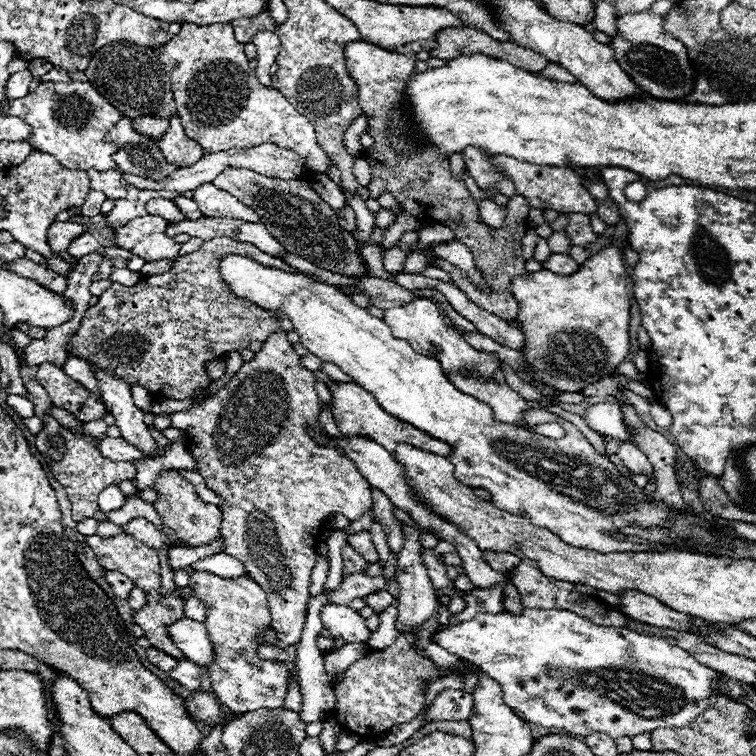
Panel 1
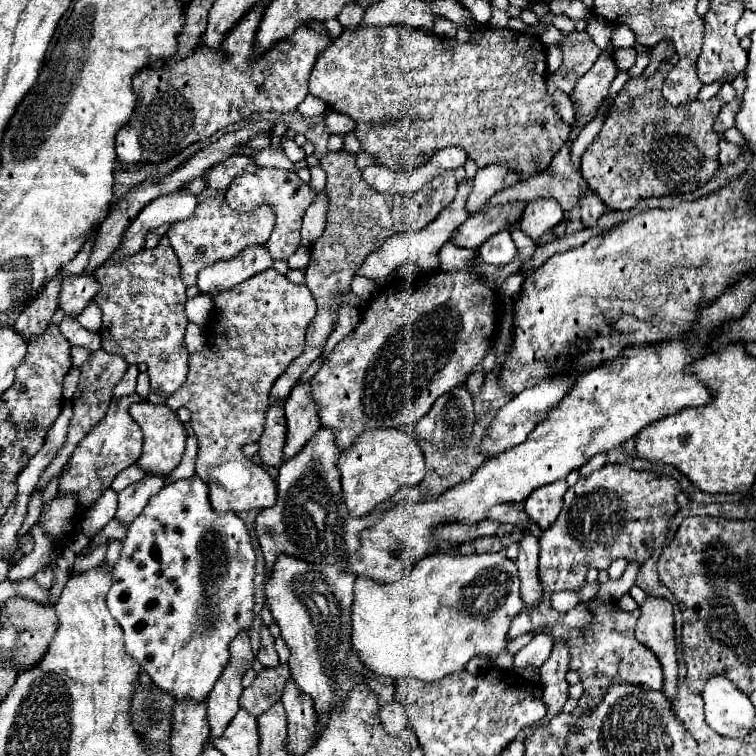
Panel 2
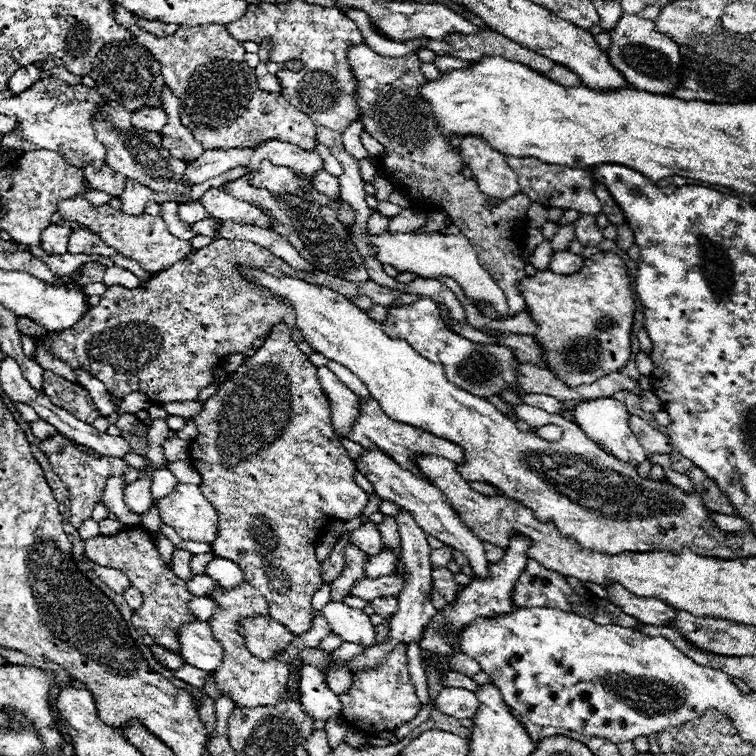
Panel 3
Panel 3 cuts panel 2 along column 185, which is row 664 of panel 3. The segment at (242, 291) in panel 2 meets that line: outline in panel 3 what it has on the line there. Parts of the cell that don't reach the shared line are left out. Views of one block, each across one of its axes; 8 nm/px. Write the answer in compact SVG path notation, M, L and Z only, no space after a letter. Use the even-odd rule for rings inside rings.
M406 646L394 648L390 658L366 672L352 674L352 688L340 696L342 702L342 718L352 726L354 730L360 730L364 734L376 734L382 730L394 730L406 722L410 722L418 710L420 702L416 698L410 672L408 672L408 660L406 660Z

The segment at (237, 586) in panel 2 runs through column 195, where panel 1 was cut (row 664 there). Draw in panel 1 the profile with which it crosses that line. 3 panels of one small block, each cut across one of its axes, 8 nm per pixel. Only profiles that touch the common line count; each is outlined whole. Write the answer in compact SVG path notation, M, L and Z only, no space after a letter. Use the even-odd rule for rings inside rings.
M524 608L520 614L478 614L476 618L456 624L456 626L448 626L444 630L438 630L434 634L434 642L442 648L446 648L452 654L458 654L466 660L470 660L472 664L476 664L484 674L488 674L492 680L496 680L502 690L504 690L504 702L516 710L518 716L522 716L526 722L532 722L536 726L542 728L562 728L568 730L572 734L592 734L592 732L602 732L602 734L610 734L610 738L618 740L620 736L628 736L634 738L636 734L644 734L644 732L654 732L658 728L682 728L686 724L690 724L690 720L694 720L696 716L700 716L708 706L710 706L710 694L722 694L720 688L720 672L706 668L702 664L698 664L690 654L686 654L682 648L672 646L666 638L652 638L652 636L644 636L638 632L632 632L628 628L612 628L612 626L598 626L590 620L584 620L582 616L568 612L568 610L536 610L536 608Z

